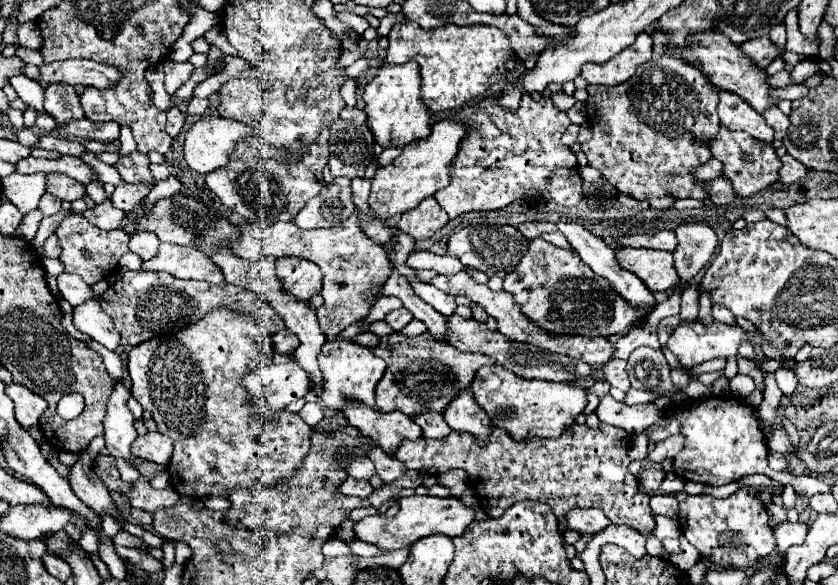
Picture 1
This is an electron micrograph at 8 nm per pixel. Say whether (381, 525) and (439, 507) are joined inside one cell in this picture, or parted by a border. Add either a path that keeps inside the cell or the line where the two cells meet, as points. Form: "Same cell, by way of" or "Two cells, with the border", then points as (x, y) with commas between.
Same cell, by way of (410, 519)

